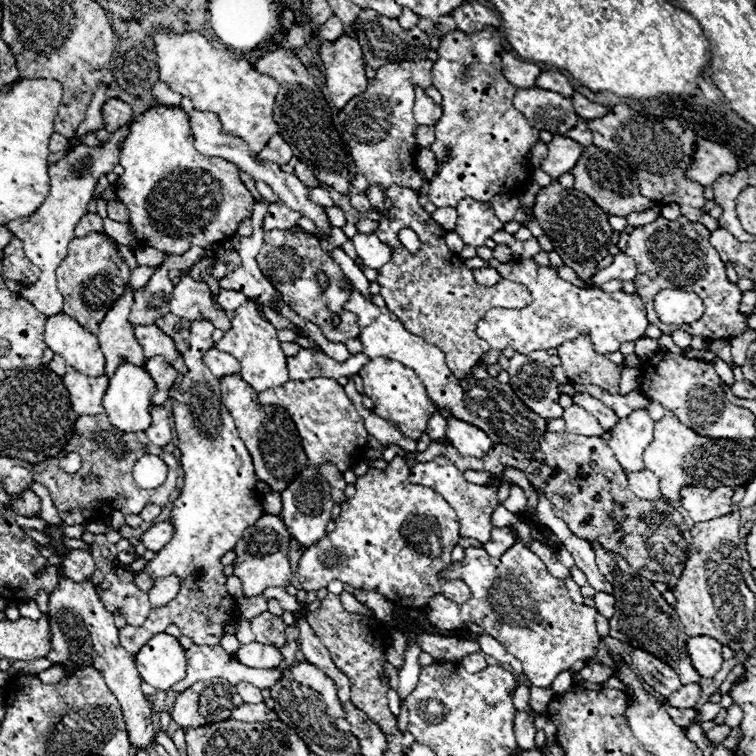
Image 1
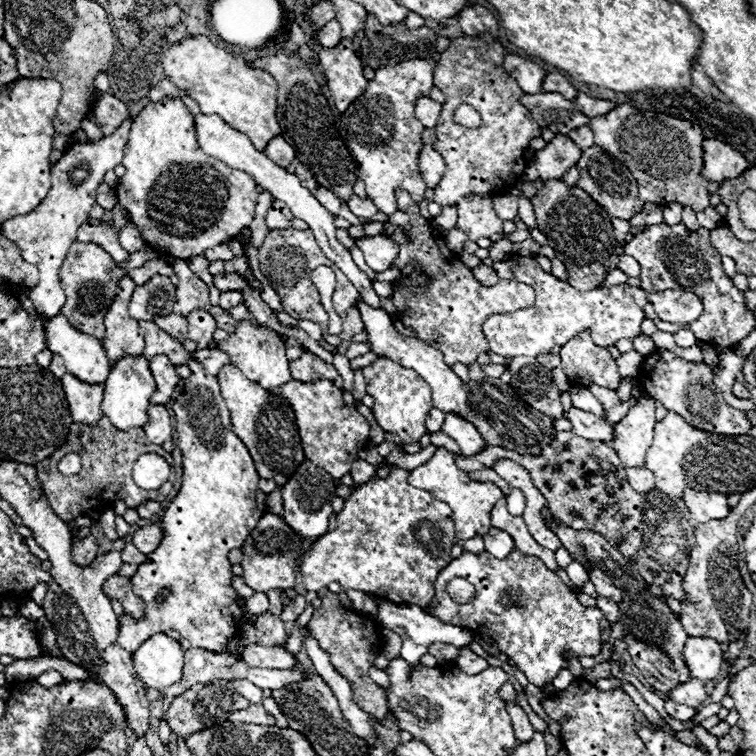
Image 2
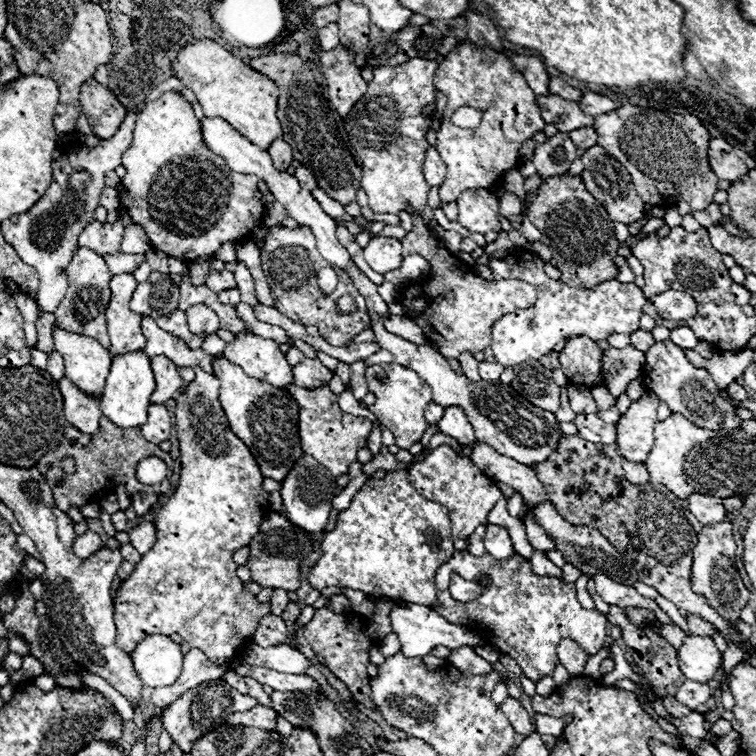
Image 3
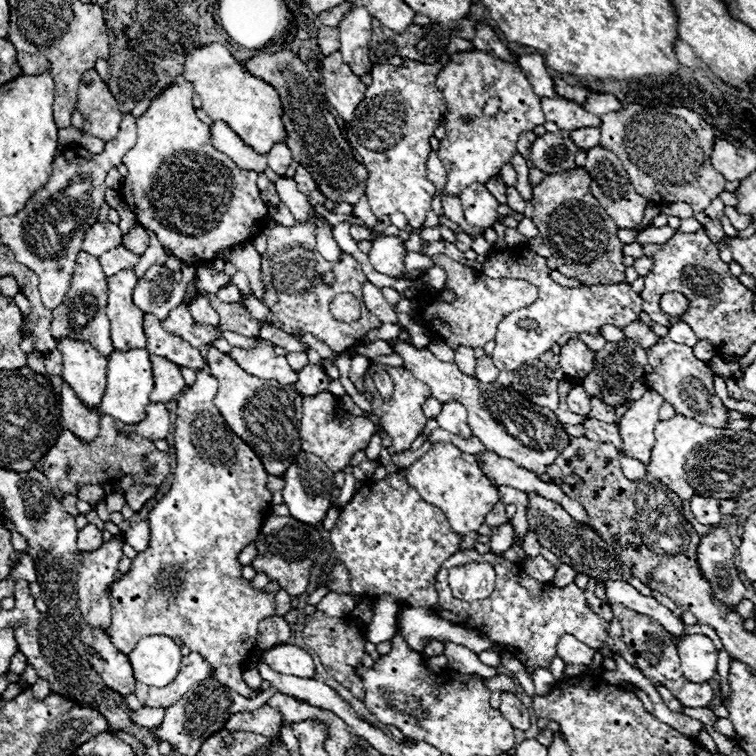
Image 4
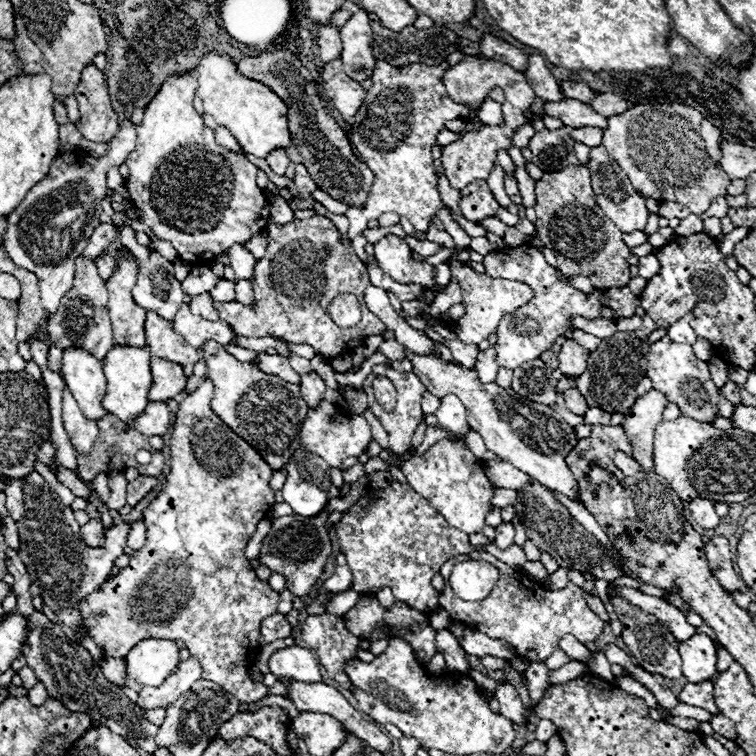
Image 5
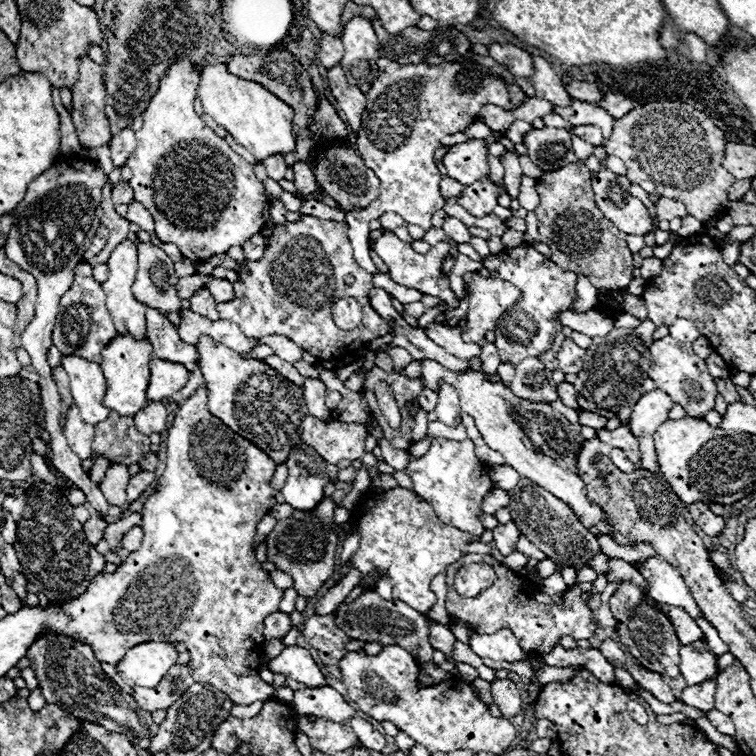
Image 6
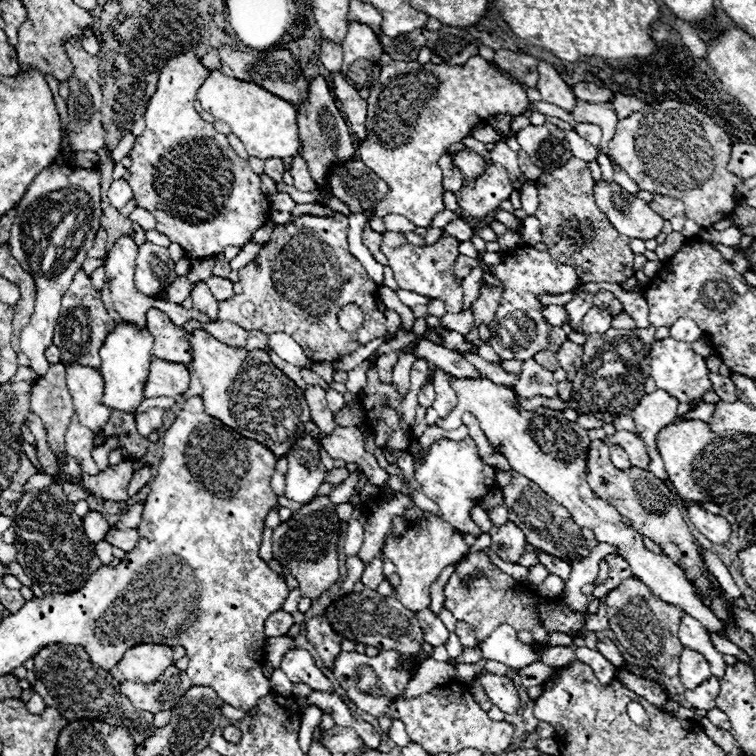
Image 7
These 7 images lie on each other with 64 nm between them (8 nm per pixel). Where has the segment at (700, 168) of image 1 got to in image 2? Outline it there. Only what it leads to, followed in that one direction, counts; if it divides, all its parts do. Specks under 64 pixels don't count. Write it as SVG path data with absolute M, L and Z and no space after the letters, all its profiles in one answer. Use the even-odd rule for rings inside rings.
M704 140L702 146L704 146L702 176L708 182L736 178L750 166L744 160L744 156L740 156L740 152L732 150L728 144L724 144L720 140Z

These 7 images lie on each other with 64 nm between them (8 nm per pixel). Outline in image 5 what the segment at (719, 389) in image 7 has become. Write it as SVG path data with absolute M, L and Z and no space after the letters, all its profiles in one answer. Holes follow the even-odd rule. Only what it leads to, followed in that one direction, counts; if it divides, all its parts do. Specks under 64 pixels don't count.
M726 382L726 386L720 390L722 392L722 396L726 398L726 400L730 400L732 404L740 404L740 390L738 390L738 386L734 384L734 382Z

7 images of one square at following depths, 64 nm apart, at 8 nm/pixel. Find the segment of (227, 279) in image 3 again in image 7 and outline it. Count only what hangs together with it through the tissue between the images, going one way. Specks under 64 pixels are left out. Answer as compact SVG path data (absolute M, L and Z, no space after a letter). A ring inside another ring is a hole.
M186 276L176 278L176 280L170 284L170 288L166 290L168 300L174 302L174 304L182 304L186 298L190 298L192 288L194 288L194 282L190 282Z

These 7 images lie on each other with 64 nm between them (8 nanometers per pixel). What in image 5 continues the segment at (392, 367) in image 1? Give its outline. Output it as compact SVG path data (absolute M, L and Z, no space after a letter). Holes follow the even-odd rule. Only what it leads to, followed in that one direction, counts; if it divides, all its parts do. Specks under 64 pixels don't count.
M375 365L363 382L362 390L368 394L368 406L370 406L370 410L372 410L374 416L382 422L382 426L386 428L386 432L388 432L388 436L390 436L390 450L392 450L394 454L404 454L406 450L410 450L410 440L412 440L412 436L414 436L418 424L424 420L424 414L422 414L420 404L422 404L422 396L424 396L424 392L426 392L427 389L420 382L419 378L413 372L399 372L394 370L391 366ZM381 375L391 380L398 393L397 407L392 412L386 412L384 408L380 408L380 404L378 404L376 398L374 398L372 382L376 377Z

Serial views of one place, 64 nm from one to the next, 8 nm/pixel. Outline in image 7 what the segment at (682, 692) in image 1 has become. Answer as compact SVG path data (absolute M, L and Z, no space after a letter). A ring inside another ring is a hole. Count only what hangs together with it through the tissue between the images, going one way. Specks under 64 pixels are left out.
M712 676L712 680L706 680L704 684L700 684L700 688L686 690L686 692L684 692L684 698L686 698L686 702L688 702L692 708L712 710L712 708L716 706L716 696L718 696L718 692L720 692L718 678Z

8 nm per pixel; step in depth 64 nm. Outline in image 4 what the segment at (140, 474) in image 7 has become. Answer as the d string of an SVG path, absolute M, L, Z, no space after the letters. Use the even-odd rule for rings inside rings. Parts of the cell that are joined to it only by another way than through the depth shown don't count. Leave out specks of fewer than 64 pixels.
M130 486L128 492L126 492L126 504L128 504L134 512L138 512L138 510L142 510L142 506L144 506L150 498L154 498L154 494L156 494L156 488Z

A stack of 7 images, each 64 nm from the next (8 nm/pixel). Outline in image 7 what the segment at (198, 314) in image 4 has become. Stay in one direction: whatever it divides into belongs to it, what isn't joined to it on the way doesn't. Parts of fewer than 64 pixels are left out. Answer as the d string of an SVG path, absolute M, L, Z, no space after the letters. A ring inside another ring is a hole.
M196 282L196 288L192 290L192 308L206 314L210 320L218 318L218 302L212 296L212 292L208 290L206 282Z

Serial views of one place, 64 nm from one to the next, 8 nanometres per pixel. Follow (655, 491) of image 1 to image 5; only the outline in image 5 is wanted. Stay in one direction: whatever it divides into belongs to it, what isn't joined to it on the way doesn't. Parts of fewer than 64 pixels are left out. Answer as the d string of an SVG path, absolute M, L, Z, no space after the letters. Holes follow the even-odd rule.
M616 450L614 464L616 464L616 466L618 466L626 476L634 476L634 474L642 472L642 466L640 466L634 458L630 458L628 454L624 454L624 452L620 452L620 450Z

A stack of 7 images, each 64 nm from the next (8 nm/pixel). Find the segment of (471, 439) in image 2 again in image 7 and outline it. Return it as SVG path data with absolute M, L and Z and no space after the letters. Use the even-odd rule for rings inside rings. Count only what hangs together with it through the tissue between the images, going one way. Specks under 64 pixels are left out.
M436 370L434 374L434 390L436 390L436 400L432 408L438 412L440 418L446 418L456 408L458 396L448 382L448 374L444 374L442 370Z

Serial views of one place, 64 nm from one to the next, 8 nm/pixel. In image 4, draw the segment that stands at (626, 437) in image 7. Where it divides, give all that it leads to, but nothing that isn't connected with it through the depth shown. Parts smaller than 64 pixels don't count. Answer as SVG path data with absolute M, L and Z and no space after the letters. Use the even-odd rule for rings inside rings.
M584 418L582 422L582 428L584 428L584 436L588 440L596 440L596 442L610 442L614 444L618 450L622 448L622 440L620 440L620 432L618 432L618 426L616 424L604 424L596 418Z

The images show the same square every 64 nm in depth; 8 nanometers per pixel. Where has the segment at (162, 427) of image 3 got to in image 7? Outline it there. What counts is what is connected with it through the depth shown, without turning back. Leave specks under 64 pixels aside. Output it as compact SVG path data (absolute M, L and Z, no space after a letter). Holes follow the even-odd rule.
M148 408L140 414L136 414L136 428L142 436L150 436L156 432L164 422L164 410L162 408Z

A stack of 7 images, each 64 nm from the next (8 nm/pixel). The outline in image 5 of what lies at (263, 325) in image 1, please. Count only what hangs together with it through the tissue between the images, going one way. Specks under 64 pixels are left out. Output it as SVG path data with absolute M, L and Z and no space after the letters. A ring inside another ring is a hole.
M260 352L252 364L264 372L264 374L270 374L270 376L278 376L282 378L284 382L290 382L290 384L298 384L300 382L300 374L292 370L288 358L282 358L278 354L266 354L266 352Z

